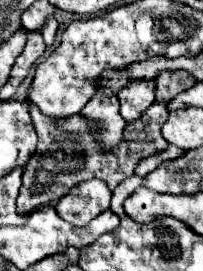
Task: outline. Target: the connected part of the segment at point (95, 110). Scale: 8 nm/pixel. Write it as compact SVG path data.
M95 94L89 104L85 104L83 114L87 118L93 118L101 124L103 138L105 138L105 146L115 146L117 140L121 138L121 132L125 128L125 120L119 116L119 100L113 96L103 96L103 94Z

